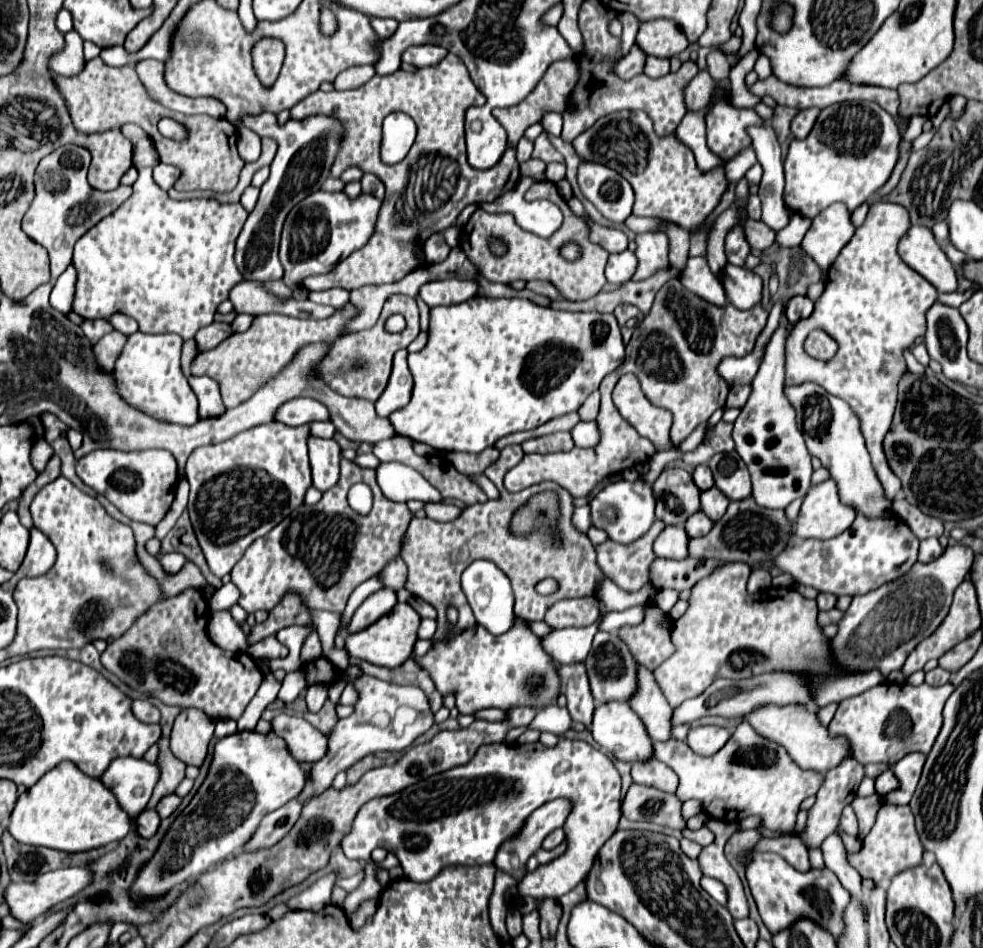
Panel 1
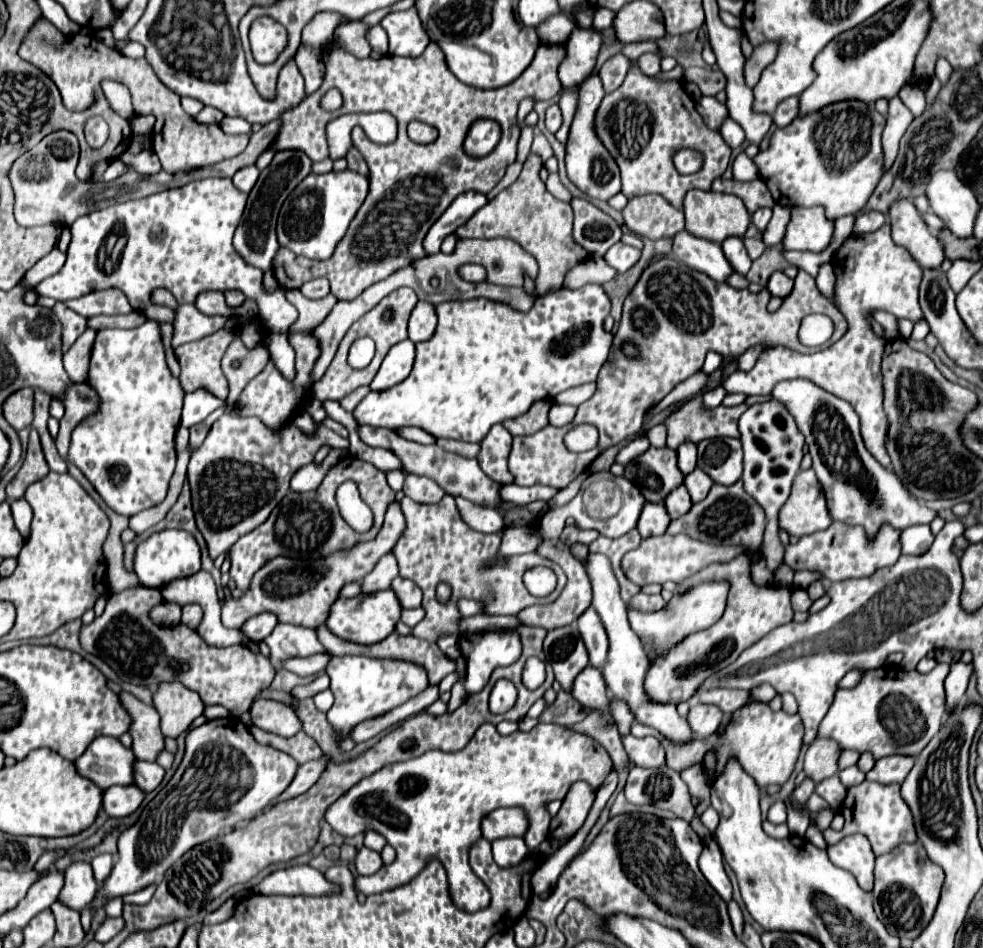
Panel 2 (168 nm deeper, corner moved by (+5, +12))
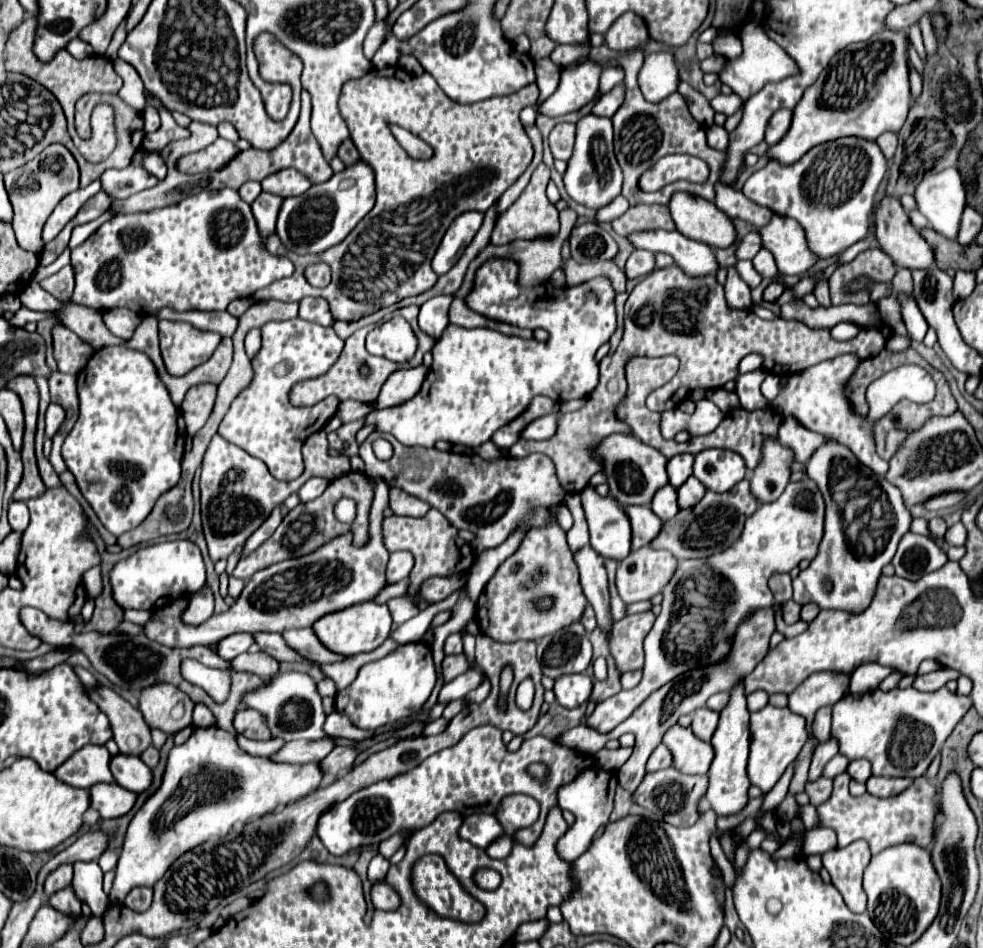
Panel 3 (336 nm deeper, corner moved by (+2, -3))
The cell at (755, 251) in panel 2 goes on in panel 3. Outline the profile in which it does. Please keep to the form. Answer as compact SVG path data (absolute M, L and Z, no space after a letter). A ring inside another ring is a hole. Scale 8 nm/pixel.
M738 261L738 263L734 265L734 269L738 271L738 275L746 281L746 285L748 285L750 289L754 289L754 287L758 287L758 285L760 285L762 275L752 267L752 263L750 263L750 261Z

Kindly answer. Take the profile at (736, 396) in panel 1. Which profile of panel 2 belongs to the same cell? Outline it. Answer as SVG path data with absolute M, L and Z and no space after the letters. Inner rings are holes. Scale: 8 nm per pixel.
M883 224L875 232L867 234L851 234L845 238L841 248L833 254L833 270L837 276L835 290L833 290L833 304L841 310L845 316L849 328L843 334L843 338L837 340L837 344L831 344L829 348L823 348L821 352L813 354L799 354L785 346L767 348L757 364L749 372L733 372L725 382L723 388L731 392L741 394L759 394L767 396L775 388L779 380L793 380L793 378L809 378L827 392L847 400L855 412L861 418L861 436L867 444L867 450L875 456L879 464L883 464L887 470L891 470L891 460L885 450L885 438L887 438L887 414L883 410L883 374L881 374L881 360L883 360L883 348L885 340L873 332L873 326L869 322L871 314L875 310L885 310L899 320L911 320L919 322L923 320L923 312L919 308L919 286L923 280L923 270L919 264L911 260L911 254L895 246L891 240L891 226Z

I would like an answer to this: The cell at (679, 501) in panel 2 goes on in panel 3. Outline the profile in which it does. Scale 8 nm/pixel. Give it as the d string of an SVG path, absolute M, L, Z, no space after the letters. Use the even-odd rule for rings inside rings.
M670 485L660 487L652 497L652 511L662 519L672 519L678 513L678 501L676 501L676 489Z

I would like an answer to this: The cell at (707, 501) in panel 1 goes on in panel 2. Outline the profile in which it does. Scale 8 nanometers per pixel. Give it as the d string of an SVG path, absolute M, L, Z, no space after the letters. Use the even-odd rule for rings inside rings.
M695 468L695 472L691 472L691 474L685 476L683 484L687 486L687 490L691 494L691 500L693 502L701 502L707 496L707 492L711 490L713 480L701 468Z

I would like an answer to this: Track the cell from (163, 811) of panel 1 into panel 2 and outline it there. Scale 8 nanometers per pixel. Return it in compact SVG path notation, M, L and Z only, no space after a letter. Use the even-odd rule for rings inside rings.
M141 760L135 762L135 786L139 786L143 792L153 792L165 776L165 770L159 764L145 764Z

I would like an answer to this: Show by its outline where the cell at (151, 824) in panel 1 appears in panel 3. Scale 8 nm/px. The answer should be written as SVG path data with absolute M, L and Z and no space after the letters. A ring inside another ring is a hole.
M96 783L90 787L90 807L94 807L102 819L112 819L128 813L136 801L136 793L118 787L118 783Z

